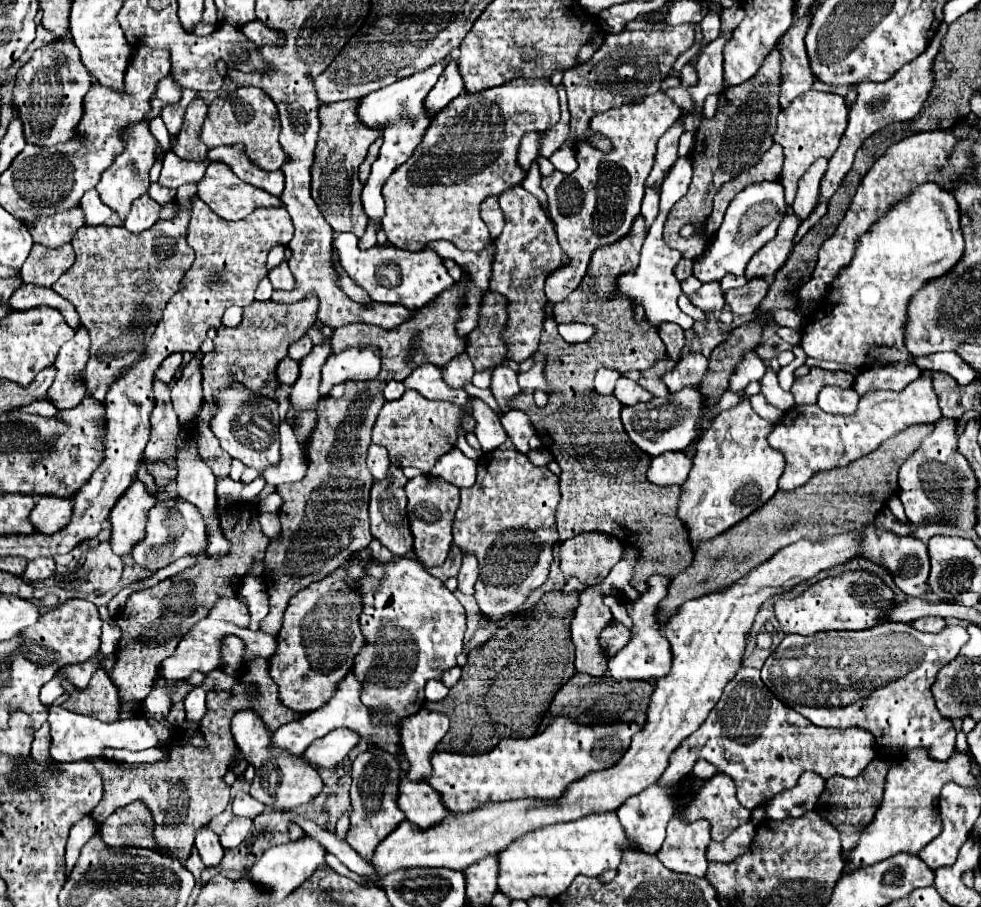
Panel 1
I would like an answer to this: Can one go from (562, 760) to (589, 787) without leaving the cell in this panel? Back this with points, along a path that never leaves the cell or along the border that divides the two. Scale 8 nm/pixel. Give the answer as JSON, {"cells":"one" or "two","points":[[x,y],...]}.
{"cells":"two","points":[[547,801],[559,801],[560,798],[563,798],[564,792],[574,782],[581,781],[586,774],[593,771],[607,770],[619,761]]}

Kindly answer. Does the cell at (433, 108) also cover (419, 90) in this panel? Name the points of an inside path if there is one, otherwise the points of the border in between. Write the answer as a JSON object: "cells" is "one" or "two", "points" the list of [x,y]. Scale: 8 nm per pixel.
{"cells":"two","points":[[433,117],[431,117],[431,114],[425,109],[425,103],[427,101],[427,97],[430,93],[430,90],[432,90],[434,86]]}

